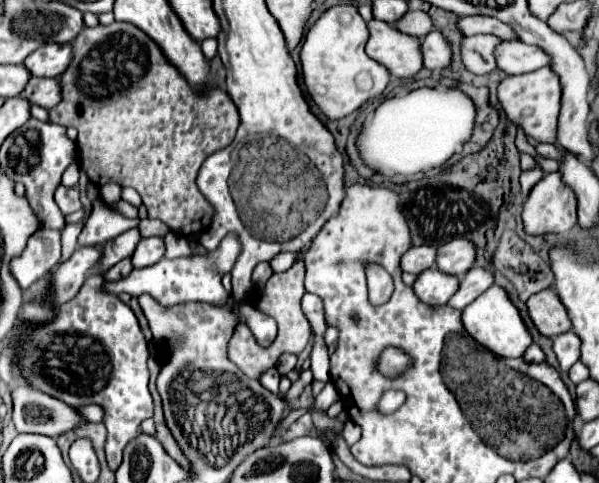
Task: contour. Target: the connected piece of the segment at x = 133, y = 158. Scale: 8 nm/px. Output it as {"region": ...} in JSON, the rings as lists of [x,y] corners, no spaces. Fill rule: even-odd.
{"region":[[[115,21],[111,25],[85,27],[73,41],[73,51],[75,59],[61,75],[63,99],[49,115],[53,123],[77,129],[81,169],[97,187],[105,183],[133,187],[141,195],[149,219],[161,219],[171,231],[181,235],[203,233],[213,221],[215,209],[195,185],[199,167],[211,153],[227,147],[239,127],[239,111],[227,91],[215,85],[195,91],[183,73],[167,61],[159,45],[131,23]]]}

